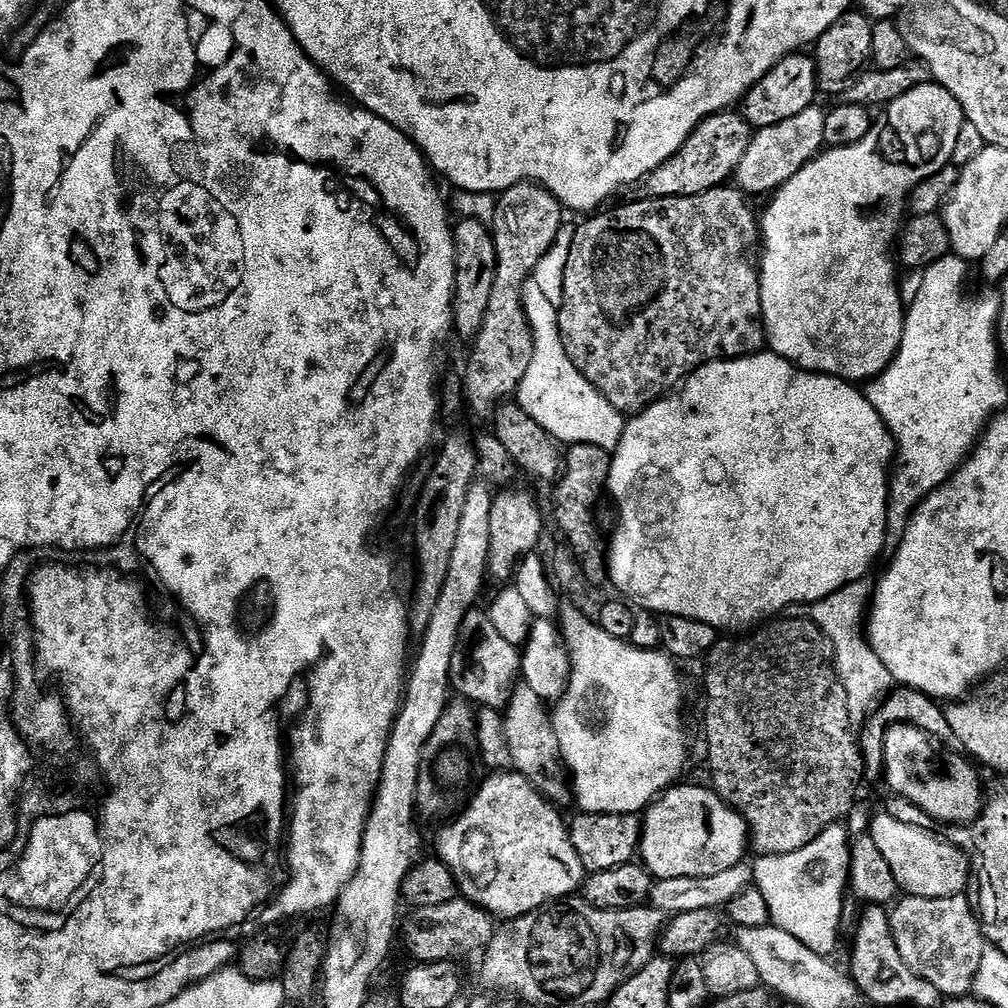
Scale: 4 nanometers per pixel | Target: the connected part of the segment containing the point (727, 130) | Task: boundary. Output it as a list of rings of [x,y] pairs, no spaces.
[[[725,110],[708,116],[670,159],[644,177],[643,195],[648,198],[682,198],[727,185],[735,177],[736,167],[742,162],[742,154],[746,154],[753,135],[752,125],[739,111]]]

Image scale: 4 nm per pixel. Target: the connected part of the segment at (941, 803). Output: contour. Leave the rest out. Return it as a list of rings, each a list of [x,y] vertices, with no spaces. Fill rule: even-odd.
[[[897,724],[889,727],[884,735],[884,770],[883,779],[888,779],[891,790],[897,796],[917,804],[919,808],[933,821],[944,823],[944,826],[955,826],[957,824],[970,824],[980,815],[981,808],[984,807],[986,800],[980,797],[980,776],[977,765],[971,759],[963,755],[956,756],[944,768],[944,777],[939,780],[932,776],[929,780],[919,780],[916,777],[915,760],[919,756],[924,756],[928,752],[930,737],[927,732],[920,728],[915,728],[909,724]]]

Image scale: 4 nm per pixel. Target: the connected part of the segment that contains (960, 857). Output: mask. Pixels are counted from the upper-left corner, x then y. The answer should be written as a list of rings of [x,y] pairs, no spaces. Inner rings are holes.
[[[887,814],[872,817],[870,835],[886,858],[890,870],[894,870],[897,885],[909,896],[922,898],[946,898],[961,895],[970,884],[970,865],[967,856],[959,852],[947,839],[935,836],[935,831],[910,826],[890,818]]]

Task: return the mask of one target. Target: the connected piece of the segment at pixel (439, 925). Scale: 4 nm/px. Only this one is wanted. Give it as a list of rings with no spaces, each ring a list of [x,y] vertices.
[[[463,898],[442,902],[442,906],[418,908],[411,914],[413,916],[408,920],[408,952],[416,962],[452,960],[459,952],[479,953],[487,949],[498,932],[492,913]]]

